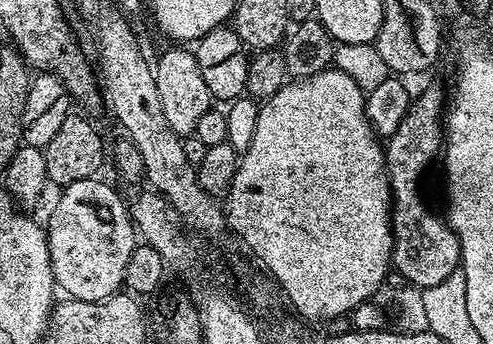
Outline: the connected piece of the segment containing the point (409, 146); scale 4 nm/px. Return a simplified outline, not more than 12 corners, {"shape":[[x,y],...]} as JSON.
{"shape":[[430,87],[384,147],[393,270],[421,289],[459,270],[449,222],[422,200],[444,151],[444,99]]}

